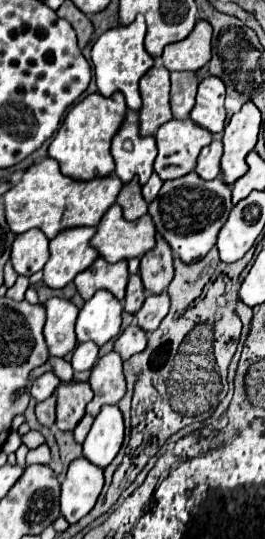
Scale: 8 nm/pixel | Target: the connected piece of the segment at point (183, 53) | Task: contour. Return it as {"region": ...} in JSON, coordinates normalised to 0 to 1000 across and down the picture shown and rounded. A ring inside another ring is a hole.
{"region":[[[770,35],[740,39],[725,65],[679,80],[619,87],[611,113],[634,132],[747,132],[792,113],[800,98],[800,46]]]}

